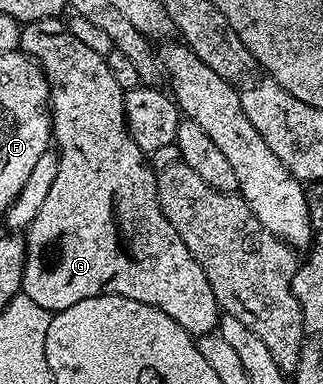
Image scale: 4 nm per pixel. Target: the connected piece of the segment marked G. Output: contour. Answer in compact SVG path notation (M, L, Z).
M60 18L40 19L34 23L27 23L21 29L20 50L24 54L34 58L41 64L46 75L49 76L51 87L51 107L55 112L55 126L53 129L52 142L59 152L59 173L55 175L55 182L47 193L47 201L43 201L43 209L35 217L35 221L27 229L27 254L25 257L25 280L21 282L21 290L35 305L43 305L50 313L56 313L63 309L71 309L71 305L79 305L87 297L99 297L100 295L118 295L119 297L131 297L131 301L143 301L143 305L157 307L167 317L171 317L189 335L200 337L214 334L219 327L219 304L215 293L211 289L211 281L207 281L207 273L195 261L195 257L187 249L187 245L179 237L175 225L163 213L159 193L157 192L158 172L150 166L150 160L146 152L139 149L139 145L133 140L129 132L129 122L125 119L125 92L122 91L119 81L115 81L111 69L107 65L104 55L95 53L95 49L83 45L79 37L75 37L69 31L68 26Z

